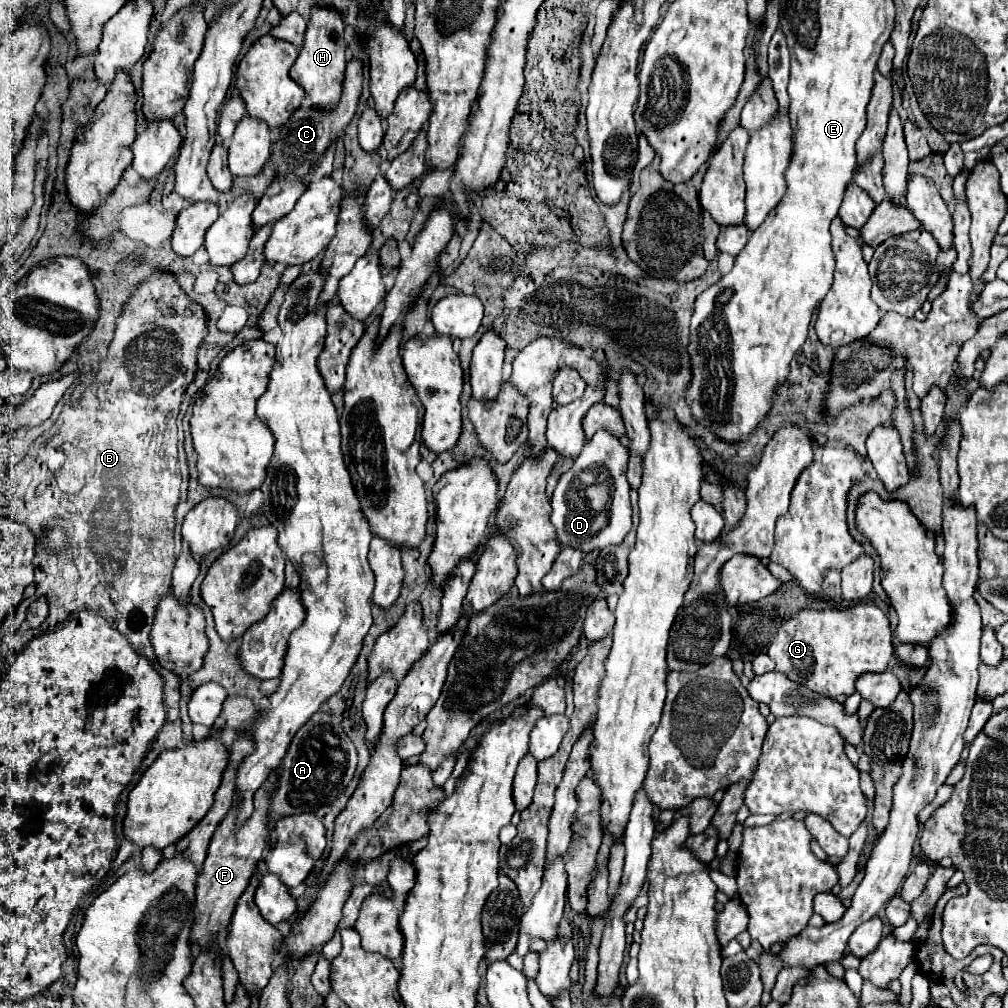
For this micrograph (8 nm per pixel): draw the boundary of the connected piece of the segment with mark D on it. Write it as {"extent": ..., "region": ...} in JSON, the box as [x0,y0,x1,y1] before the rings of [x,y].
{"extent":[552,431,632,555],"region":[[[602,431],[582,447],[574,465],[560,475],[552,497],[552,525],[558,529],[562,547],[574,547],[586,555],[624,541],[632,529],[626,453],[628,449],[614,435]]]}

